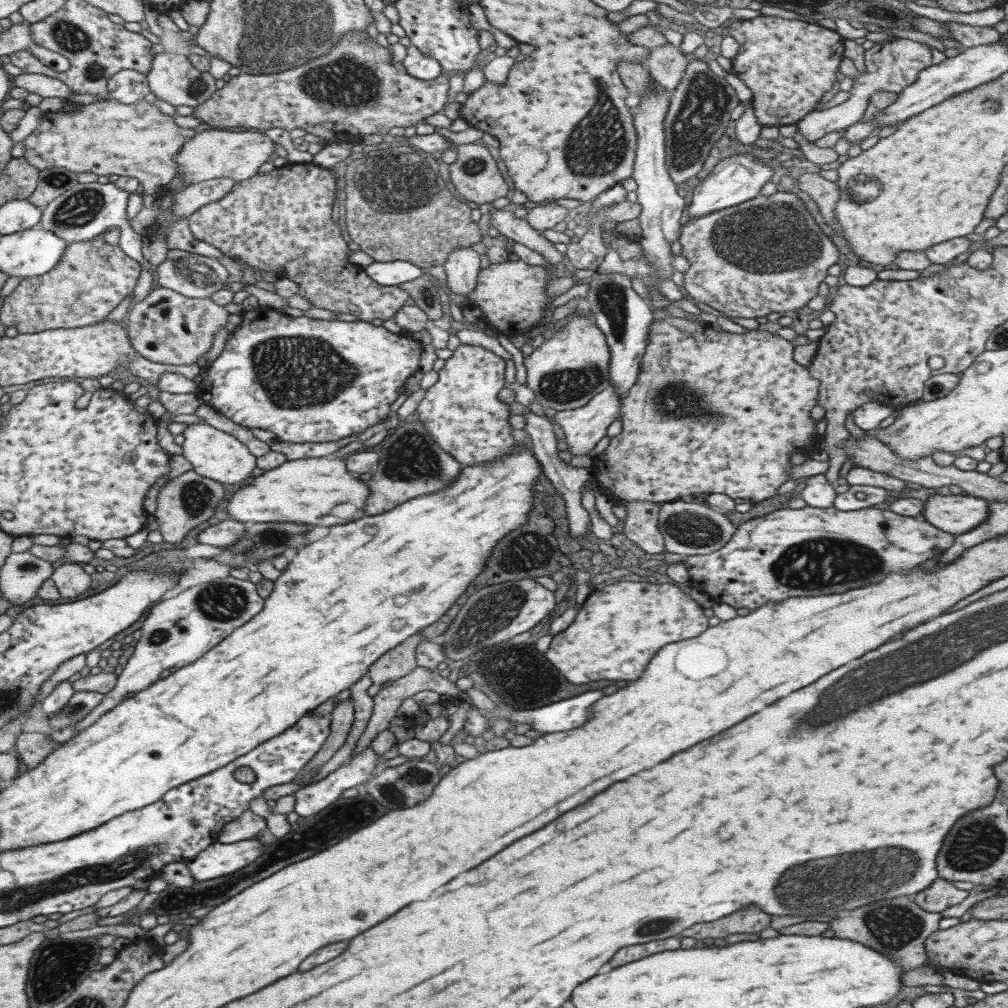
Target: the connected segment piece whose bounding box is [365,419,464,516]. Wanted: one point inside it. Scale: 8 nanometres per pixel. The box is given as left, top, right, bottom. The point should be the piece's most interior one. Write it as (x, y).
(412, 464)

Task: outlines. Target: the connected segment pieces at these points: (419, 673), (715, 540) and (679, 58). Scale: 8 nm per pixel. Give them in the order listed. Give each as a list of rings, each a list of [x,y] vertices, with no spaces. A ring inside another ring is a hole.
[[[417,666],[414,670],[412,670],[412,672],[409,672],[408,675],[395,680],[390,686],[382,686],[382,689],[373,698],[374,713],[368,722],[366,731],[364,731],[360,739],[358,739],[356,749],[354,749],[351,757],[349,757],[349,760],[352,757],[355,757],[361,750],[374,745],[376,736],[378,736],[378,734],[380,734],[383,730],[388,729],[390,726],[390,720],[397,716],[397,710],[399,709],[402,701],[404,701],[406,698],[414,697],[414,695],[425,690],[431,690],[440,695],[448,695],[452,696],[453,698],[458,698],[462,693],[458,687],[455,686],[455,683],[451,683],[442,677],[438,669],[431,670],[422,666]]]
[[[678,500],[663,503],[660,509],[659,531],[665,540],[665,550],[685,557],[708,555],[720,550],[732,538],[736,529],[726,513],[708,504]]]
[[[667,43],[652,48],[644,66],[652,79],[668,91],[678,87],[687,65],[686,57],[679,47]]]

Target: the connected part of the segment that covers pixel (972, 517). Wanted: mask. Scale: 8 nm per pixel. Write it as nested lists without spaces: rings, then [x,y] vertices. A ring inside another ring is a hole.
[[[935,494],[923,501],[920,518],[955,536],[965,534],[986,520],[989,503],[968,494]]]

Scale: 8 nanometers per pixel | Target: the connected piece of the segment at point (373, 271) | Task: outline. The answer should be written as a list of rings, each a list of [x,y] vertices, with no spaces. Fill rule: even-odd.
[[[372,261],[366,268],[368,276],[382,286],[399,286],[403,282],[410,282],[424,276],[423,270],[408,261]]]

